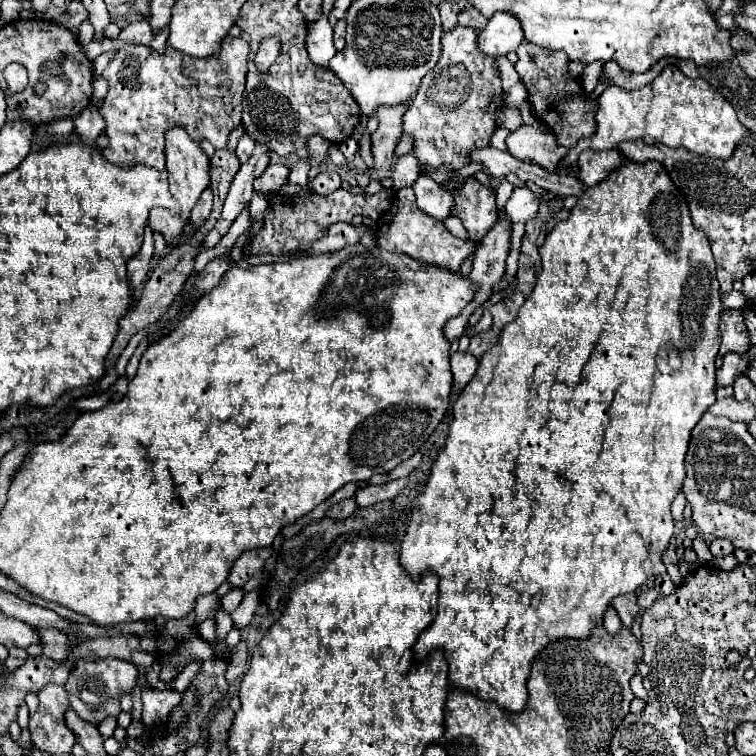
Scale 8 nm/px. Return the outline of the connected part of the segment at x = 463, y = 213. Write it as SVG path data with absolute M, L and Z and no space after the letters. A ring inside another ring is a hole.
M475 178L453 180L451 184L445 186L445 190L449 190L451 196L455 198L453 214L461 218L463 226L469 232L469 238L473 238L475 244L479 244L487 230L497 220L495 192L479 184ZM457 184L461 184L461 190L455 190Z

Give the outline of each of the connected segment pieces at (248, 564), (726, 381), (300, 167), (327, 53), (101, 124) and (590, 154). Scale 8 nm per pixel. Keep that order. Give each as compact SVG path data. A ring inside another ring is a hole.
M259 548L259 550L243 552L243 554L235 560L235 564L233 564L233 568L231 568L229 576L227 576L227 582L229 582L233 588L245 586L245 582L247 582L255 572L259 572L259 570L263 568L263 564L265 564L265 560L271 556L271 552L273 552L271 548Z
M727 354L723 356L723 366L717 370L717 386L731 386L733 378L743 374L749 366L749 354Z
M297 160L293 166L291 166L291 176L289 176L289 182L291 184L297 184L297 186L307 186L307 172L309 172L309 164L307 160Z
M325 16L309 24L307 32L307 52L311 62L317 66L327 68L329 60L335 56L335 46L333 46L333 28Z
M89 104L87 110L83 110L73 122L75 122L75 130L77 130L79 138L85 142L95 140L105 130L105 120L99 114L99 108L95 104Z
M585 150L581 152L579 158L579 172L575 174L585 186L595 186L603 178L609 176L615 166L623 162L623 156L619 150L607 150L607 152L595 152L595 150Z

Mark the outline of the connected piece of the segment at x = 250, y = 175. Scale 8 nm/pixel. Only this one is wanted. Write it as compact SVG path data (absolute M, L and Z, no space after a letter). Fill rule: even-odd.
M257 144L251 158L241 164L239 172L235 174L233 182L231 182L231 190L227 194L227 200L223 204L223 212L221 212L221 218L217 220L217 224L213 226L213 230L209 230L203 238L203 244L199 246L199 252L201 250L209 250L213 248L225 234L227 230L231 228L233 220L243 212L245 206L249 206L251 198L253 198L253 180L257 176L263 174L263 170L269 166L269 150L267 146L263 144Z

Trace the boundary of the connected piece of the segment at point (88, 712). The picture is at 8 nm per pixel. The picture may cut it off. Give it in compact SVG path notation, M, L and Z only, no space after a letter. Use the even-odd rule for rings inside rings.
M77 658L75 666L69 674L69 680L65 684L65 690L69 694L71 708L79 714L79 718L99 724L105 720L105 716L119 716L121 706L119 698L125 692L131 692L137 684L137 668L135 664L119 658L99 658L99 660L87 660L87 658Z

